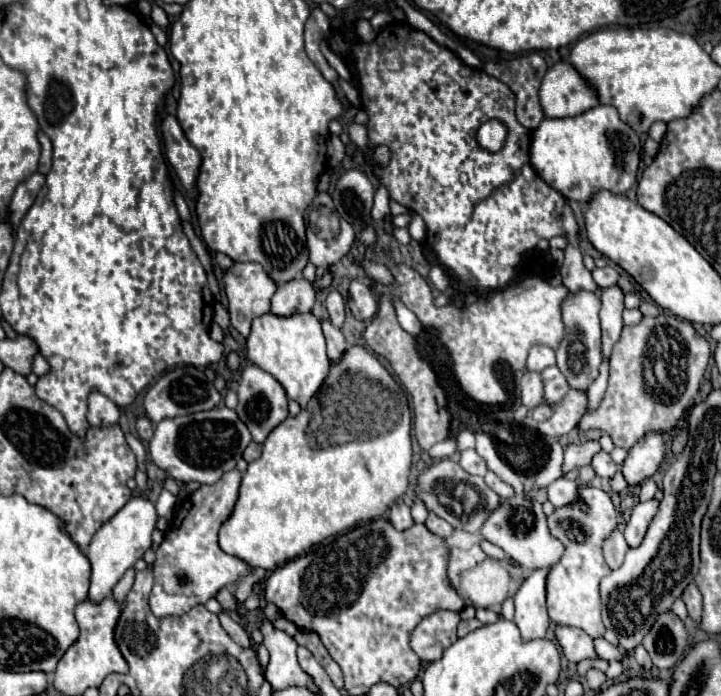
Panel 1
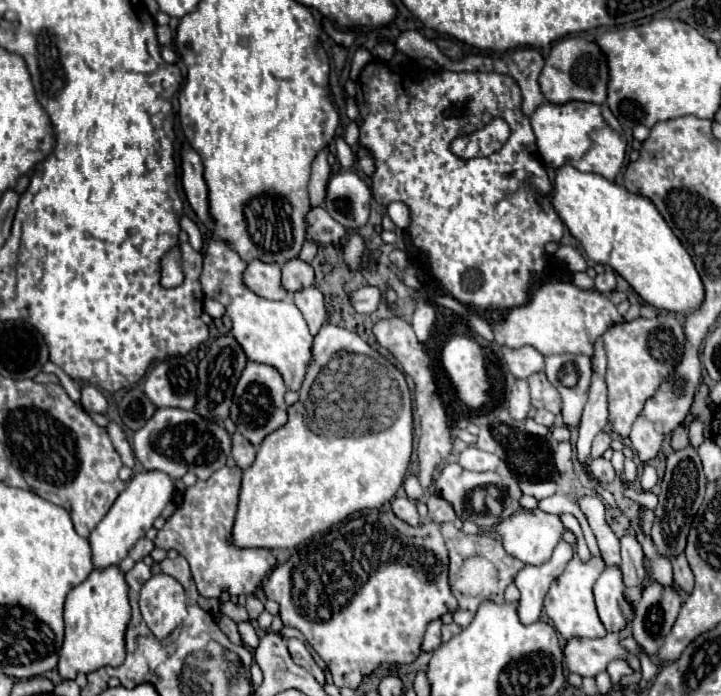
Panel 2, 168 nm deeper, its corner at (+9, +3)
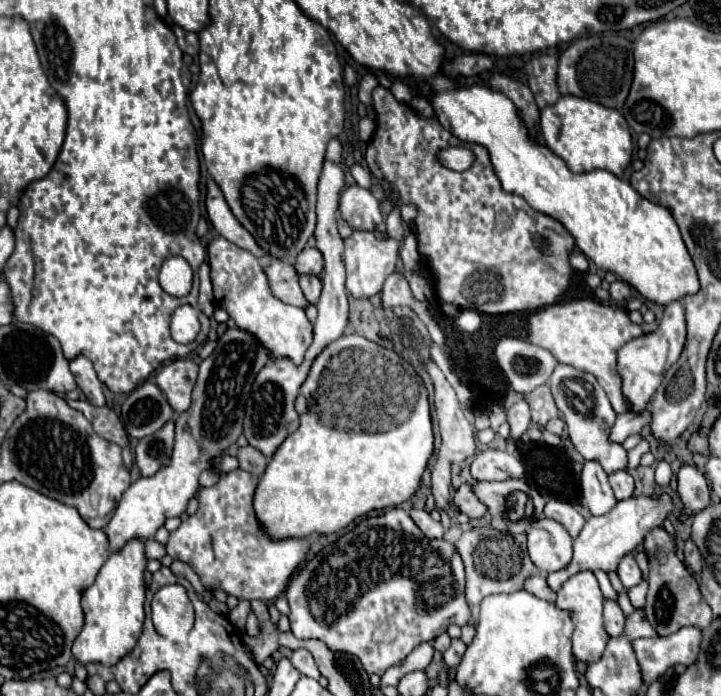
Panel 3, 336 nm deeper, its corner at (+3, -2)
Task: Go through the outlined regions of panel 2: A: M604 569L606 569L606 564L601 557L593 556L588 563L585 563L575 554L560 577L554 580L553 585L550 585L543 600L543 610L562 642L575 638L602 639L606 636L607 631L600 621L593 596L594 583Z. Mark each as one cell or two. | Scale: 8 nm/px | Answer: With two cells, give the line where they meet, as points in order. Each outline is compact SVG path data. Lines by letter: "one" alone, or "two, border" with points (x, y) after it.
A: one

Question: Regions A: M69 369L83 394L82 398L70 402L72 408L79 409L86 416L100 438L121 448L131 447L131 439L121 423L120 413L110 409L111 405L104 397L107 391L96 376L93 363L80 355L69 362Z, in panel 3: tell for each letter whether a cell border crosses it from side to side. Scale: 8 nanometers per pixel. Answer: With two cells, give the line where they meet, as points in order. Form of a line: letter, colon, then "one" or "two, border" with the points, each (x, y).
A: two, border (83, 398), (86, 398), (96, 406), (108, 404)

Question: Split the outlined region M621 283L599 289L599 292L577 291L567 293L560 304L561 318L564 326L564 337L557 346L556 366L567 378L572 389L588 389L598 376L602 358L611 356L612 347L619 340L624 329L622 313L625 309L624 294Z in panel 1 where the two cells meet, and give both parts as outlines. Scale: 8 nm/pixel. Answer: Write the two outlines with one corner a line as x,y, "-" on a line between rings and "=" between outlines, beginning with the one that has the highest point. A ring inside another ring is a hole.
621,283
599,289
601,301
600,326
602,331
602,355
604,358
611,356
612,347
619,340
621,331
624,329
622,313
625,309
624,294
621,291
=
577,291
567,293
560,304
561,318
564,326
564,337
557,346
556,366
567,378
572,389
588,389
598,376
599,365
602,362
602,331
600,326
601,301
599,293

